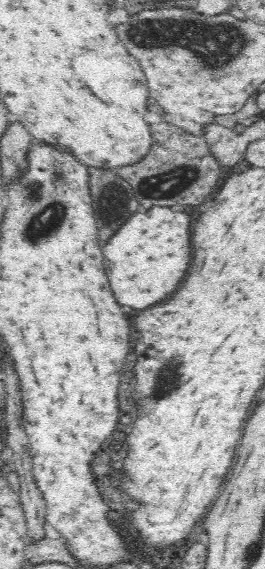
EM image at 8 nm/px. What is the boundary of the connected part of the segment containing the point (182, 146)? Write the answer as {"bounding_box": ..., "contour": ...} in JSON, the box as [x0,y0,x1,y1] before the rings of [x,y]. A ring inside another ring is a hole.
{"bounding_box":[117,122,227,210],"contour":[[[160,122],[151,126],[152,147],[147,155],[134,164],[117,168],[121,176],[130,184],[139,204],[148,210],[153,206],[171,207],[176,204],[199,206],[213,196],[227,169],[218,164],[216,157],[210,153],[205,138],[185,133],[182,129]]]}

